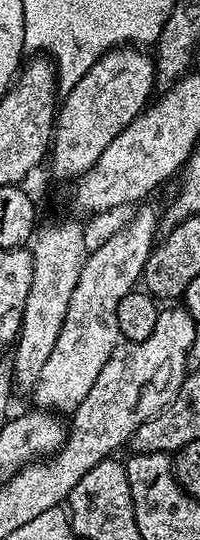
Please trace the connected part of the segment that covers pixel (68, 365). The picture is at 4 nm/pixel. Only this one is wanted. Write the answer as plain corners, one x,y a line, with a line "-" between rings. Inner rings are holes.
139,206
131,216
131,221
124,228
119,228
99,249
92,251
87,257
85,266
81,270
81,278
77,278
77,287
73,289
73,298
69,298
69,310
65,310
65,322
61,326
61,334
57,334
57,342
53,345
53,351
41,370
41,378
37,378
33,395
35,395
34,407
39,410
46,410
52,414
73,414
77,406
93,390
93,382
97,382
97,374
101,374
101,366
109,362
113,350
119,347
121,337
117,326
117,302
125,298
140,283
143,275
143,267
149,258
153,243
156,241
155,227
158,229
161,224
160,217
155,216
151,208

